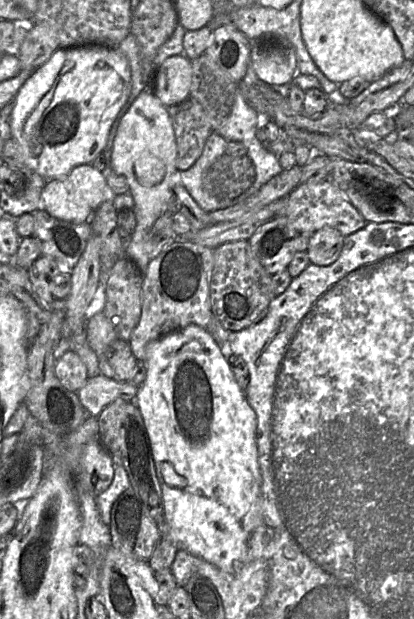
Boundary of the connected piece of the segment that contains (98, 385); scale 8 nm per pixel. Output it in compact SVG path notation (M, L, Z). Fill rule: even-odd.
M102 374L88 377L86 384L77 392L78 397L90 417L97 417L102 410L116 400L132 400L139 386L120 382Z

